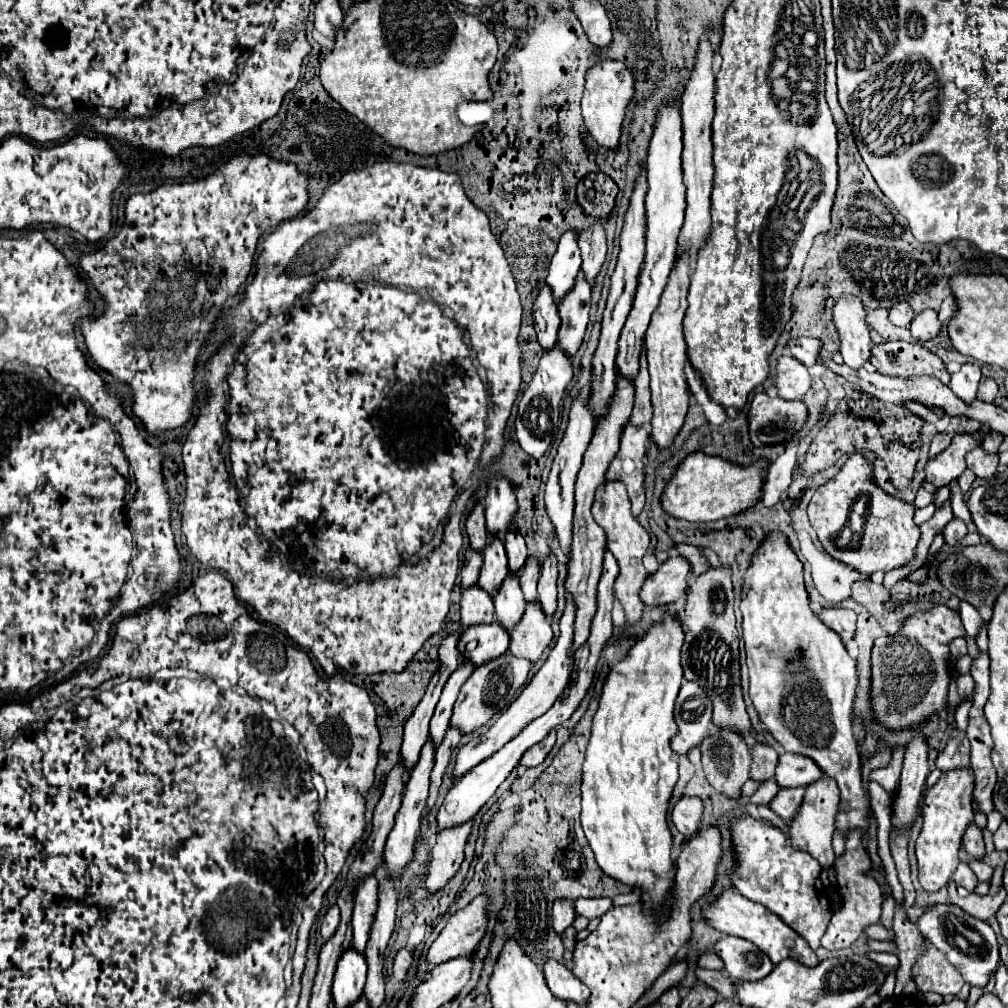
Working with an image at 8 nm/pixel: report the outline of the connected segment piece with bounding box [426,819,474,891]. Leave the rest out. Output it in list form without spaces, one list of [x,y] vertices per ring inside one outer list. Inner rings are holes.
[[[468,819],[462,825],[448,827],[438,831],[436,845],[432,849],[432,863],[428,867],[426,887],[430,891],[442,889],[450,877],[458,871],[462,859],[464,859],[464,845],[468,843],[468,837],[472,833],[474,819]]]

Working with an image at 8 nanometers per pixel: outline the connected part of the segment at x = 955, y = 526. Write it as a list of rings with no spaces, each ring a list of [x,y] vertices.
[[[952,519],[946,527],[944,527],[944,531],[942,531],[942,535],[944,535],[944,539],[946,539],[946,543],[948,545],[956,545],[958,541],[962,541],[962,537],[968,533],[968,527],[966,527],[966,523],[962,521],[962,519]]]

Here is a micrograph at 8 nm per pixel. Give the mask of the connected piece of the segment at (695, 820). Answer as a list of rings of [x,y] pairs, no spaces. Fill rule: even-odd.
[[[682,797],[672,811],[672,821],[680,833],[692,837],[702,825],[704,803],[700,797]]]

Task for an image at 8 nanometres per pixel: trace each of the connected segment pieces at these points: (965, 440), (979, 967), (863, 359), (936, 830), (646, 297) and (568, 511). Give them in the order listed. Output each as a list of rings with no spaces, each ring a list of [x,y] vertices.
[[[986,423],[980,425],[976,433],[962,433],[954,435],[950,447],[946,447],[942,453],[932,457],[924,467],[924,481],[944,487],[950,485],[952,479],[960,477],[966,471],[966,453],[980,447],[982,439],[990,433],[990,427]]]
[[[932,903],[924,911],[924,915],[918,919],[920,933],[936,947],[940,949],[946,959],[956,967],[956,971],[962,975],[962,979],[970,985],[984,987],[988,983],[988,977],[992,969],[998,965],[998,941],[996,933],[986,921],[980,921],[966,911],[962,911],[958,905],[952,903]]]
[[[844,297],[834,305],[834,323],[840,333],[840,353],[852,369],[862,369],[870,361],[870,333],[866,311],[856,297]]]
[[[946,771],[936,785],[926,787],[922,799],[923,825],[915,845],[918,879],[926,891],[938,891],[948,885],[958,867],[959,849],[966,829],[974,821],[972,809],[972,771]]]
[[[678,105],[664,109],[658,113],[658,123],[654,129],[654,137],[648,147],[648,193],[646,193],[646,253],[644,263],[638,275],[638,289],[634,307],[628,315],[628,321],[620,333],[618,339],[618,355],[616,355],[616,367],[620,377],[634,383],[640,371],[640,357],[644,349],[644,337],[648,323],[652,319],[652,313],[660,305],[662,291],[666,287],[668,275],[674,265],[674,251],[676,251],[676,239],[678,231],[684,221],[684,183],[682,183],[682,121]]]
[[[584,387],[582,393],[578,395],[578,399],[572,403],[572,409],[570,409],[570,423],[568,423],[568,429],[564,433],[564,439],[558,447],[558,453],[554,457],[554,463],[552,463],[552,471],[550,471],[550,477],[548,477],[548,483],[546,483],[546,513],[554,525],[554,535],[560,543],[560,549],[564,551],[564,555],[570,559],[570,547],[572,547],[572,515],[574,515],[574,483],[576,483],[576,475],[582,467],[582,457],[590,445],[590,439],[594,435],[594,421],[592,421],[592,415],[586,407],[586,399],[588,399],[588,393],[590,393],[590,387]]]

